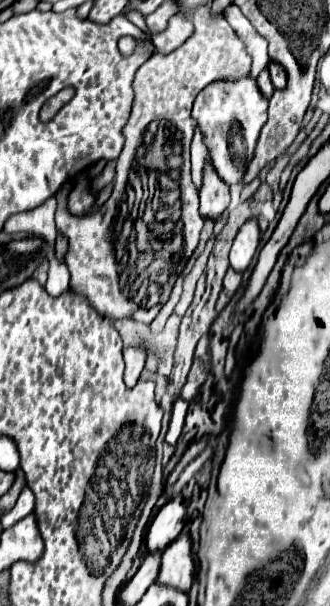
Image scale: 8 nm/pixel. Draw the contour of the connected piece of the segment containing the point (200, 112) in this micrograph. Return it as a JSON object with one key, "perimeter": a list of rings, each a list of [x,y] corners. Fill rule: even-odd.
{"perimeter":[[[247,74],[243,78],[237,78],[235,82],[231,80],[211,82],[195,98],[193,118],[201,128],[203,142],[207,142],[209,146],[209,154],[217,174],[229,186],[239,184],[247,168],[247,162],[253,156],[253,148],[257,144],[259,132],[267,120],[267,98],[259,90],[257,78],[251,78]]]}

